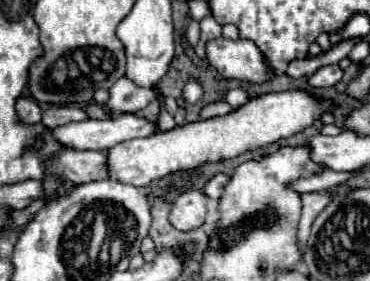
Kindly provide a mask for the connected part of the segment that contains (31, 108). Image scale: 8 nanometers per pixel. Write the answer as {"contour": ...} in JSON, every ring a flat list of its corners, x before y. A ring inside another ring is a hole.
{"contour":[[22,96,18,98,16,102,16,112,18,116,28,122,28,124,34,124,34,122,40,122,40,116,42,116,42,108,36,104,36,100,32,96]]}

